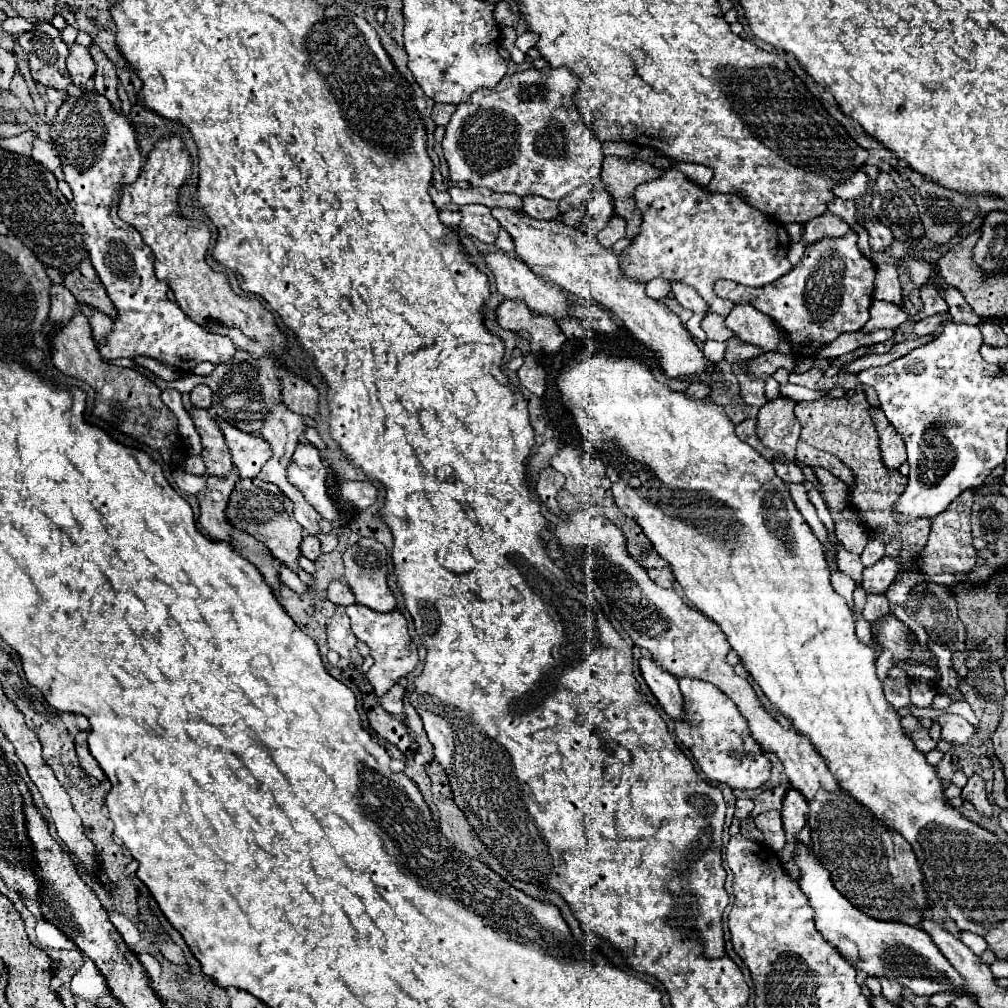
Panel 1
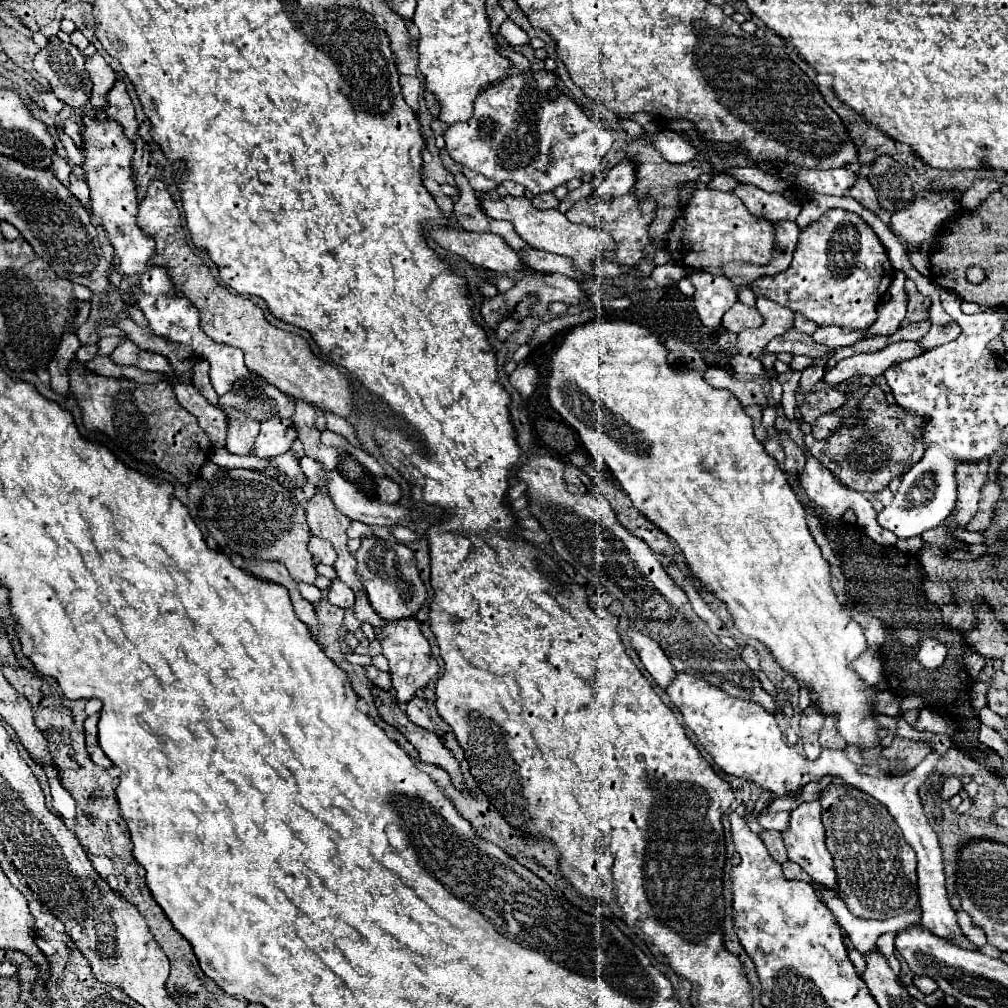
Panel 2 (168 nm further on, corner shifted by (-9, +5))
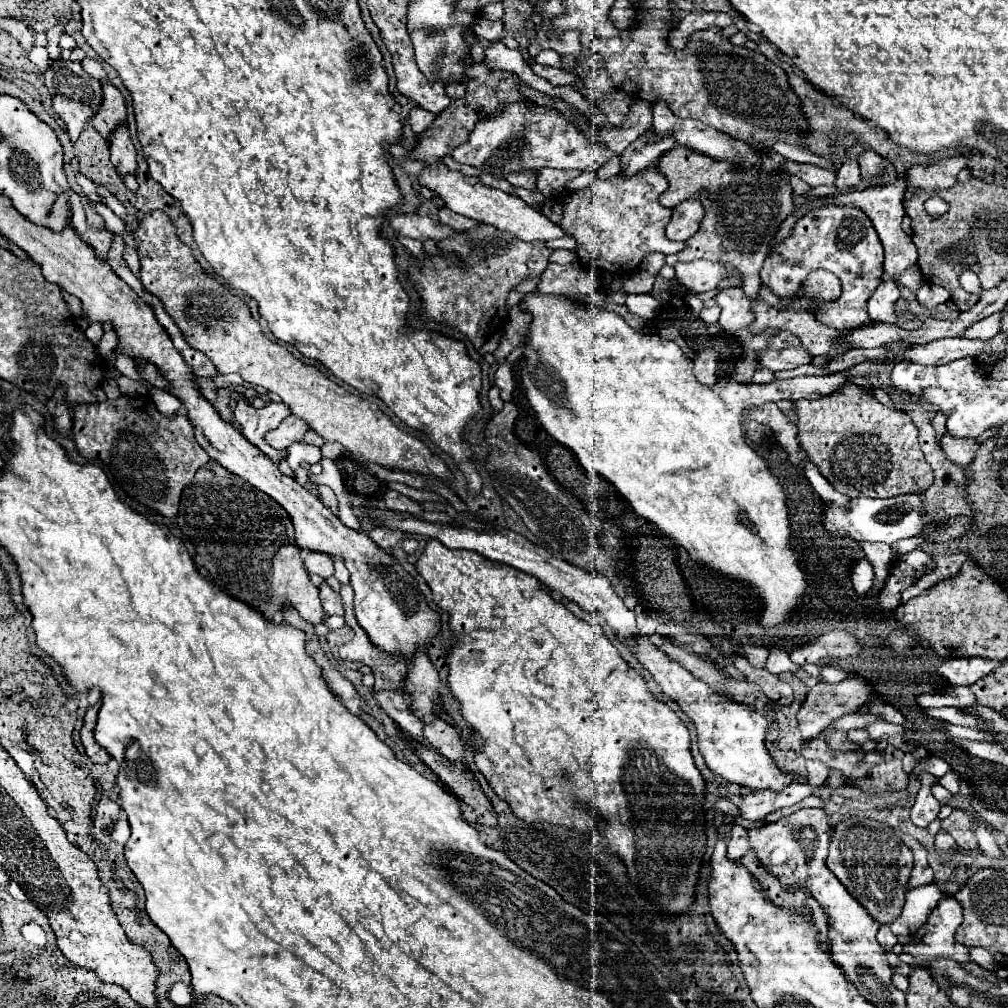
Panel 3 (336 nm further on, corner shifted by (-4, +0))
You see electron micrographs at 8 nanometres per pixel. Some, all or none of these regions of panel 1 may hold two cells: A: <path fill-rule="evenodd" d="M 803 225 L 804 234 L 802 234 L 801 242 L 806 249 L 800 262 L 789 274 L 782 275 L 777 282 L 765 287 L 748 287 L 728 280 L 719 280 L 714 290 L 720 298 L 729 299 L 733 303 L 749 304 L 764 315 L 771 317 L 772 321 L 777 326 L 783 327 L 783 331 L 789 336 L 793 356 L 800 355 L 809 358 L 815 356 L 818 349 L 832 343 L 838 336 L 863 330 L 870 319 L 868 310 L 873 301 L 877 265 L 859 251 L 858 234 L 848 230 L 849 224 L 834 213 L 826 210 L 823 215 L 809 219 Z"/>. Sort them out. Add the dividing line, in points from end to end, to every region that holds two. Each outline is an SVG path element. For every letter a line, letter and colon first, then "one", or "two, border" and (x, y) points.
A: two, border (848, 231), (841, 236), (820, 238), (805, 245)

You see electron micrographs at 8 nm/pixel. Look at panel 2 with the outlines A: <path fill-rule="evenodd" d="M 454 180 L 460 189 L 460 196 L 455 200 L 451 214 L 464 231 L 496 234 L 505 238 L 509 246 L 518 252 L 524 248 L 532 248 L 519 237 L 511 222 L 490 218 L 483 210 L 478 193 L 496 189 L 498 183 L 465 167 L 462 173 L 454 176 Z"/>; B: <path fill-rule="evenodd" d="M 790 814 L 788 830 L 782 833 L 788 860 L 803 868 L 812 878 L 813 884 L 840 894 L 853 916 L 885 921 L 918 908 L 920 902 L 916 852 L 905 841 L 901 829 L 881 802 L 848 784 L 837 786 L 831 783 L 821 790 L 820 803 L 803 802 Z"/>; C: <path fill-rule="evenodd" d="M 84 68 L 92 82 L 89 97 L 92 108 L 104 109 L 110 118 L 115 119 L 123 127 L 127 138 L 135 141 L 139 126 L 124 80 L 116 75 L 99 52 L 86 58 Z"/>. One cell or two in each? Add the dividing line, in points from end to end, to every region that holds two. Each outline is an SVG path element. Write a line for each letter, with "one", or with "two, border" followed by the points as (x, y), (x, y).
A: two, border (462, 173), (469, 183), (478, 192)
B: two, border (820, 803), (825, 847), (833, 861), (837, 891)
C: two, border (117, 76), (106, 94), (104, 108)

